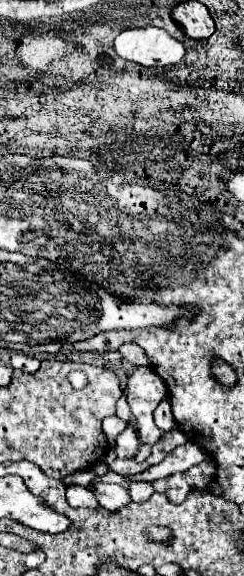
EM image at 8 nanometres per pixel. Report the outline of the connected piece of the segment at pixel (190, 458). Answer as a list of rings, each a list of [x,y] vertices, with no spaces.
[[[186,442],[182,446],[176,446],[160,464],[156,466],[150,466],[148,470],[140,472],[140,474],[134,474],[134,476],[124,476],[126,480],[134,482],[134,480],[146,480],[146,482],[152,482],[152,480],[160,480],[160,478],[166,478],[166,476],[172,476],[176,472],[184,472],[200,462],[204,462],[204,458],[208,458],[208,454],[194,442]]]

